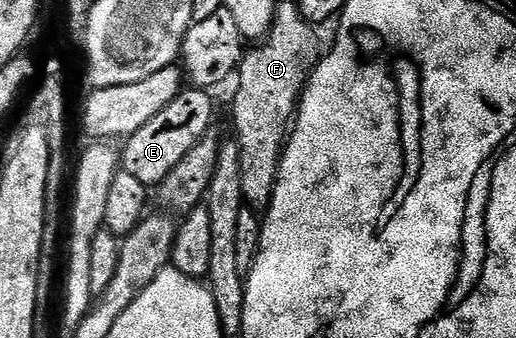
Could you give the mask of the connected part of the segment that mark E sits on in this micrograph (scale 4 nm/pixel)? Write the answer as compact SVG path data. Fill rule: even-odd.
M206 90L191 91L179 92L172 103L164 106L164 110L160 110L160 114L152 118L152 122L145 123L140 130L125 137L126 149L121 149L120 164L128 174L140 178L140 182L148 186L159 185L196 146L205 132L212 128L216 105L210 100Z

